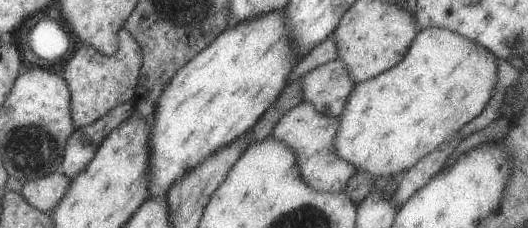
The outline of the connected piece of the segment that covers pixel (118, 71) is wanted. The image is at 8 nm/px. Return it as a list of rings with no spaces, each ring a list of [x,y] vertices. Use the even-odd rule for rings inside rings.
[[[124,28],[119,30],[119,49],[114,54],[102,54],[88,44],[84,44],[76,51],[64,68],[64,78],[71,92],[71,113],[74,126],[79,129],[92,124],[114,107],[134,98],[142,61],[141,46]]]

